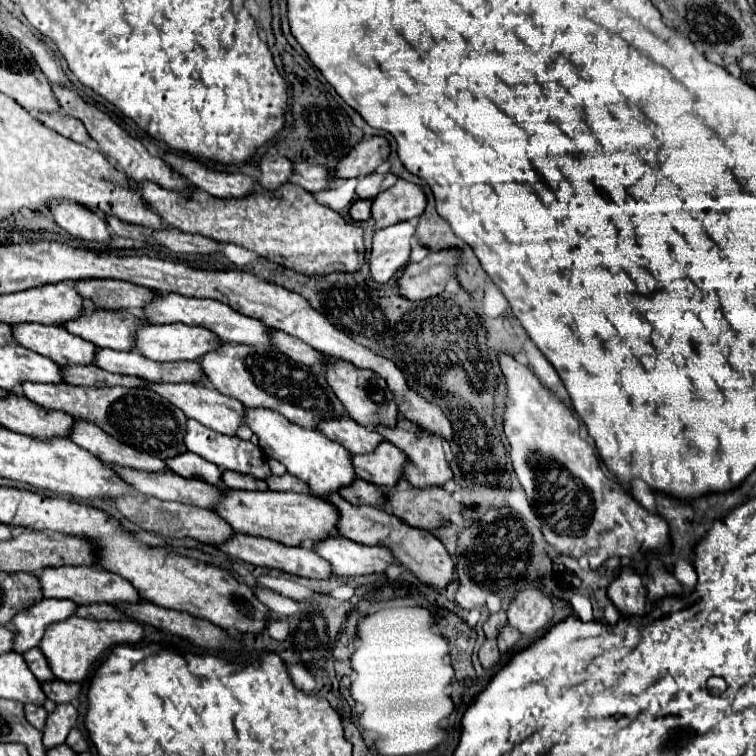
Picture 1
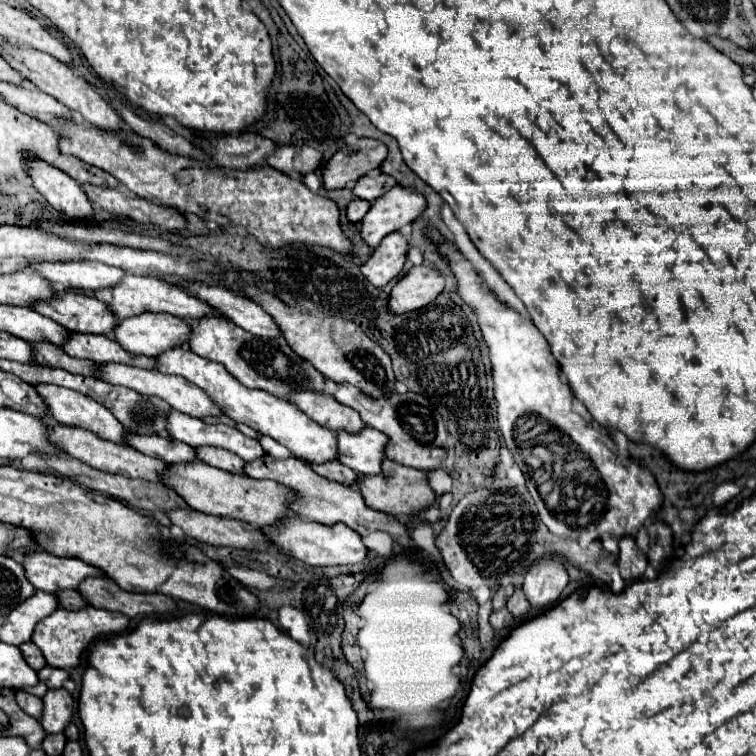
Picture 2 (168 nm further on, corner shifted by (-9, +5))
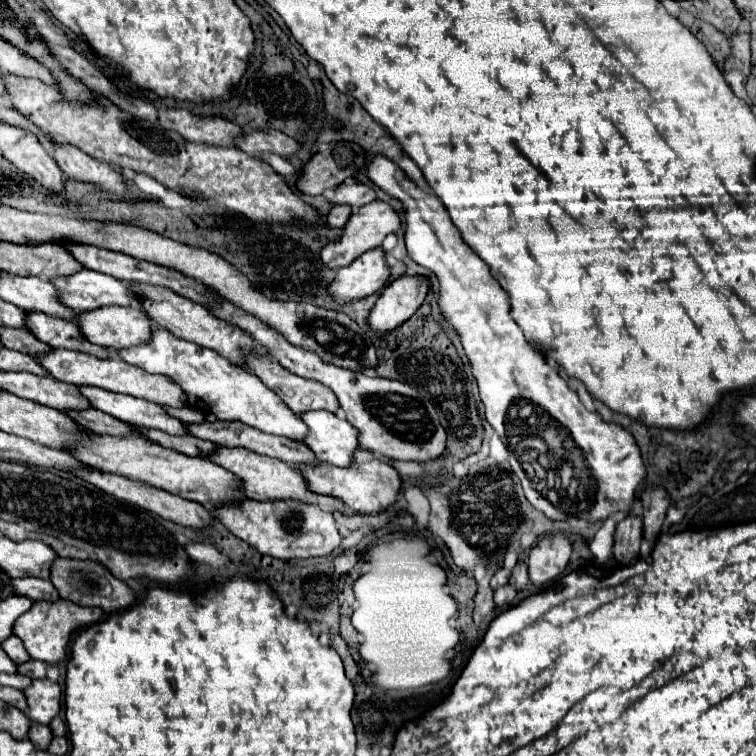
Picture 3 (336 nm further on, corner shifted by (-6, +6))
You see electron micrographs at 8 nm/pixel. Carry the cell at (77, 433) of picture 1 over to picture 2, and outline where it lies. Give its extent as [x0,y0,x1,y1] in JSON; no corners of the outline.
[36,385,128,445]

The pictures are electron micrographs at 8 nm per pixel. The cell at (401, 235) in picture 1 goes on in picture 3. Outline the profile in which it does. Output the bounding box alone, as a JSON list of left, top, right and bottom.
[329,248,389,306]

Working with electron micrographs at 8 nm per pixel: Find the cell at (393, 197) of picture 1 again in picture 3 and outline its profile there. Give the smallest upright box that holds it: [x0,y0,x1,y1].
[321,202,401,268]

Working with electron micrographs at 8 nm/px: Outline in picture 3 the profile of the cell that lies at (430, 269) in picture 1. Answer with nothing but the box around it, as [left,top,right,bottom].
[369,276,427,336]

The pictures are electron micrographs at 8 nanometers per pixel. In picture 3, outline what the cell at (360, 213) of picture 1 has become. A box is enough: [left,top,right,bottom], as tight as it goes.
[327,204,351,228]

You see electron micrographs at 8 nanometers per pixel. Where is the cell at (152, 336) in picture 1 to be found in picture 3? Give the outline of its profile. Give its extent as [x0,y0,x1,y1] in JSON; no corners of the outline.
[77,306,151,350]

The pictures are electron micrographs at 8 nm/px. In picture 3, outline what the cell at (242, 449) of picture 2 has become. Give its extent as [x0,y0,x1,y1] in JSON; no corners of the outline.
[79,386,187,434]

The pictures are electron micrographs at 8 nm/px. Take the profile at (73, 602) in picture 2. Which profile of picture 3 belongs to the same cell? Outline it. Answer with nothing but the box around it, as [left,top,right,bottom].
[13,576,59,600]

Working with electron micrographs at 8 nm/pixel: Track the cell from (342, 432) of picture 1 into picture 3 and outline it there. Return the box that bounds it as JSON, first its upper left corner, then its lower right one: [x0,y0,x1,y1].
[245,354,339,414]

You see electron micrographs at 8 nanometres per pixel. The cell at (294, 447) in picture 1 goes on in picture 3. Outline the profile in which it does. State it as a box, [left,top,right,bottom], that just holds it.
[117,326,307,440]

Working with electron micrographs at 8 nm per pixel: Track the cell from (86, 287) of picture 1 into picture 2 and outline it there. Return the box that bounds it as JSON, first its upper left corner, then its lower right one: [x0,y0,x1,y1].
[36,263,126,291]

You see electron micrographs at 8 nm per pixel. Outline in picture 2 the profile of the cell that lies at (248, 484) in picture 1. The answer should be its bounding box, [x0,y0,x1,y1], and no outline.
[196,447,244,473]

